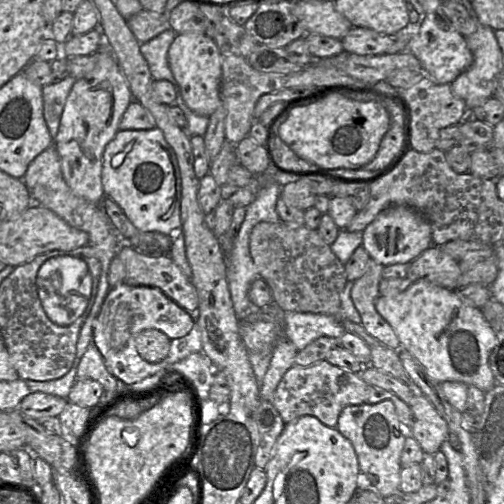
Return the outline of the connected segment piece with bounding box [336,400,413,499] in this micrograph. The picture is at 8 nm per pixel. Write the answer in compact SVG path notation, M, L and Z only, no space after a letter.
M391 401L347 406L340 413L336 428L353 445L360 471L368 477L372 489L384 499L400 491L400 456L406 437L413 434L399 422Z

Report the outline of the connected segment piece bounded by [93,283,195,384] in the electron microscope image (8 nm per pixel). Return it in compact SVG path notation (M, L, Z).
M127 283L110 288L100 311L93 322L93 344L102 355L109 372L125 384L133 384L160 372L159 378L167 376L165 364L149 363L141 358L135 347L135 336L145 330L154 329L170 339L186 336L194 327L190 313L168 298L159 289L148 286L132 286Z

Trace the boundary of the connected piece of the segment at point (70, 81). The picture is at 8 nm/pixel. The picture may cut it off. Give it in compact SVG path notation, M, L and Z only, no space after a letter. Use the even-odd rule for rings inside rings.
M67 77L42 87L43 116L54 145L67 97L77 79Z

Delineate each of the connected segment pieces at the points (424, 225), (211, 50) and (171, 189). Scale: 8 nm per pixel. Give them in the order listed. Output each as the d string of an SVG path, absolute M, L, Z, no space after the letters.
M392 205L383 211L363 230L362 246L370 258L383 266L411 263L433 245L429 221L418 211L404 205Z
M178 33L168 50L168 63L187 106L195 113L209 117L221 101L221 56L211 37L199 33Z
M159 128L119 130L105 147L101 179L105 196L123 210L138 230L166 235L182 230L180 168L174 150Z

